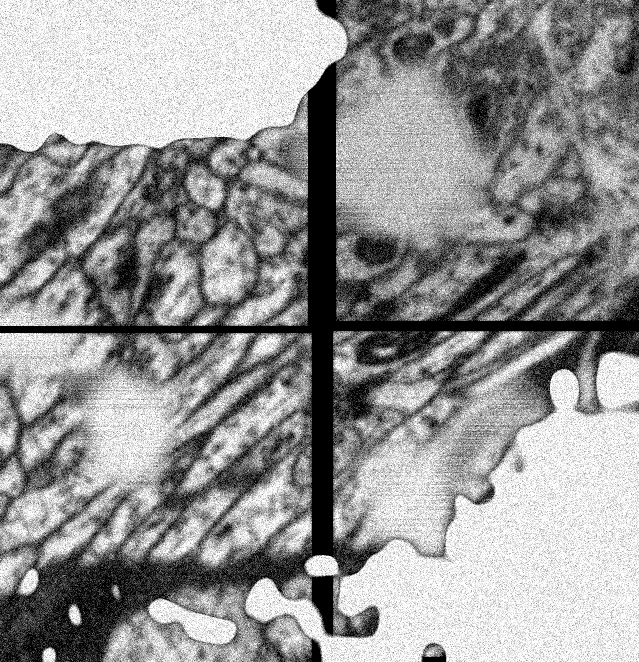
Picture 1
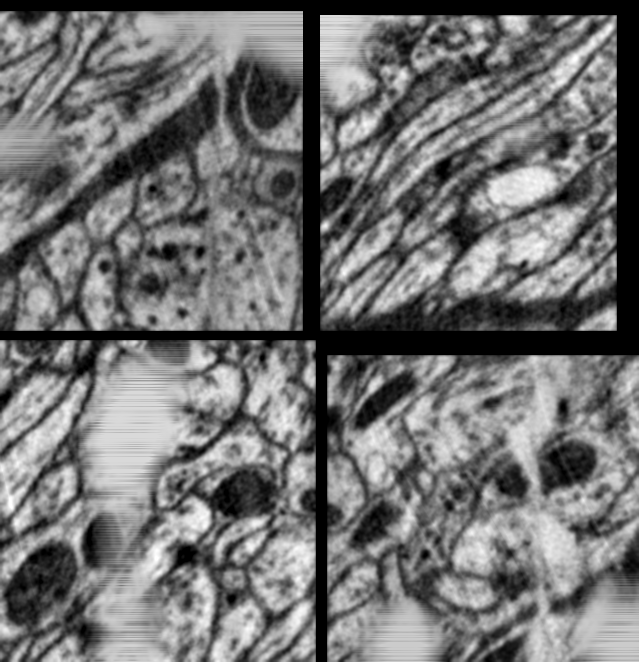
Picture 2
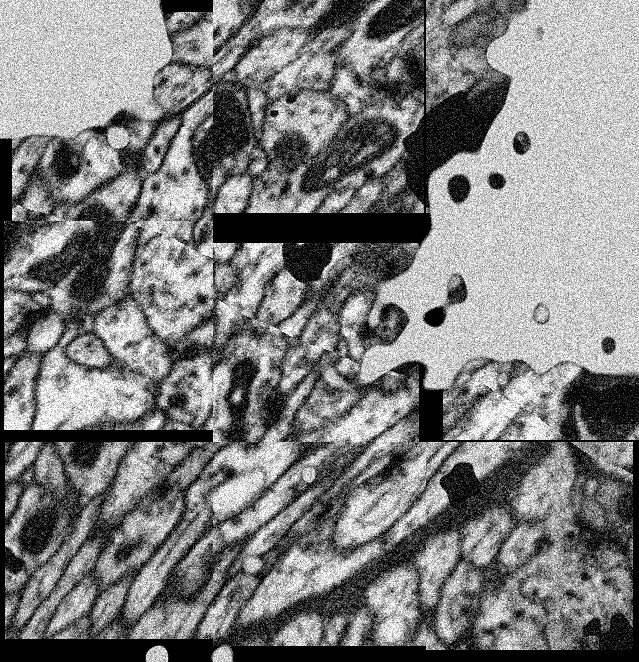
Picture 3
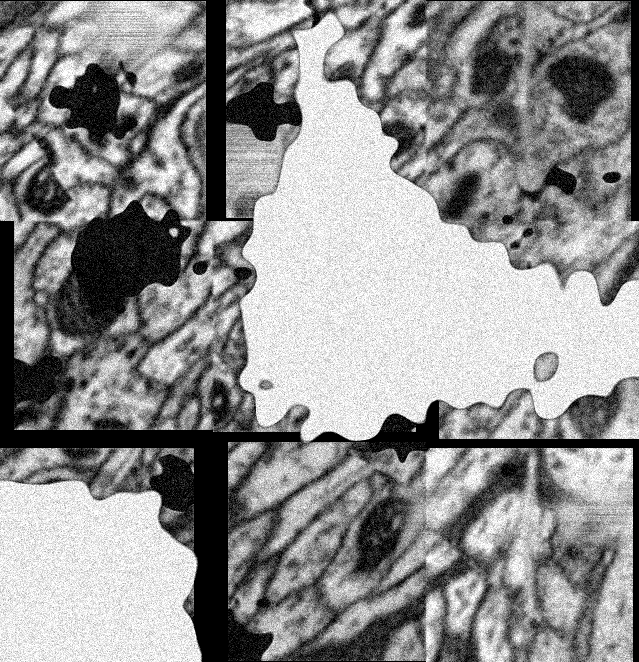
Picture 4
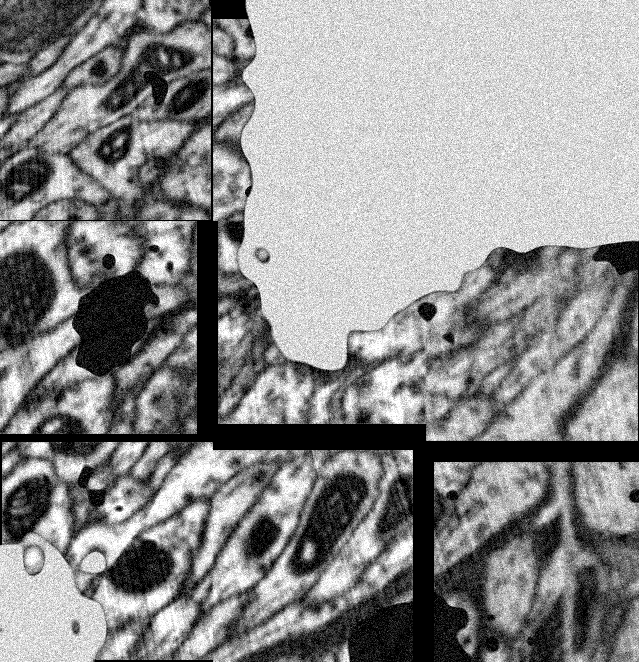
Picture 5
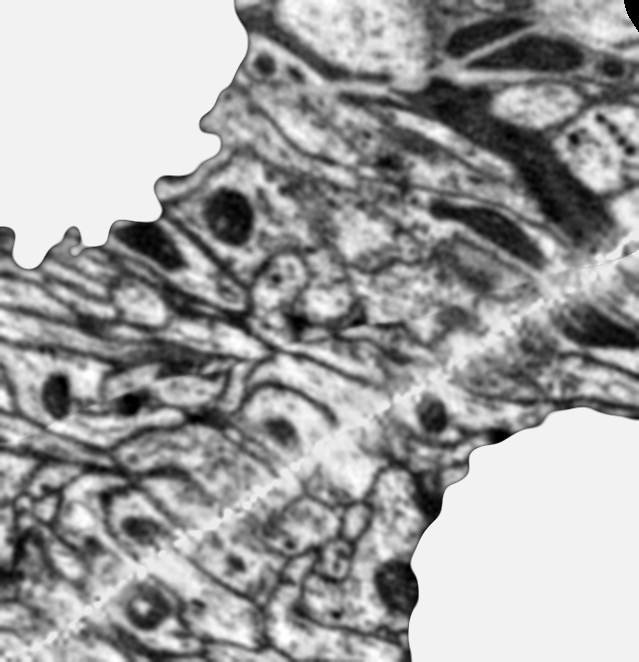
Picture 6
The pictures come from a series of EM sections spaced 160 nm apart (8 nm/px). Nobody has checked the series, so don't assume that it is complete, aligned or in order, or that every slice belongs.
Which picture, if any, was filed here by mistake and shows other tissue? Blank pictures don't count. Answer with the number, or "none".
none

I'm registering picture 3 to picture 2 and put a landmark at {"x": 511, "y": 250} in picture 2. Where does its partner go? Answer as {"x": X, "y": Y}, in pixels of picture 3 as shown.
{"x": 215, "y": 563}

